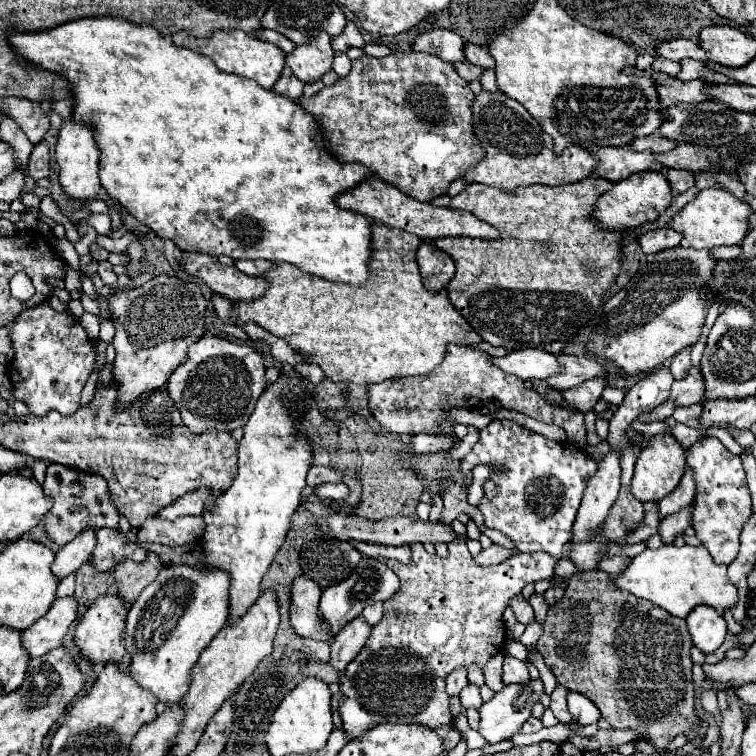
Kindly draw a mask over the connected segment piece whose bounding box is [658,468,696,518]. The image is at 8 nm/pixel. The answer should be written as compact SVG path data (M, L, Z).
M686 468L678 488L674 492L670 492L666 498L662 498L658 502L660 508L660 516L668 516L672 512L678 512L680 508L688 506L694 502L694 492L696 492L696 480L694 480L694 472L690 472L690 468Z

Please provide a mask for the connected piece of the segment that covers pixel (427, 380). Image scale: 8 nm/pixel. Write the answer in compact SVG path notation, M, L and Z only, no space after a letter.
M448 346L448 356L442 360L436 370L432 370L428 376L412 376L412 378L396 378L380 384L372 384L368 388L368 408L372 416L378 420L378 424L400 436L414 436L414 434L436 434L444 438L456 438L454 432L444 434L440 430L440 424L450 418L452 408L468 408L476 410L484 402L498 402L504 408L518 410L534 420L540 420L544 424L556 424L564 428L568 442L576 448L586 446L586 430L584 430L584 418L580 412L566 412L562 406L552 406L546 402L542 394L536 390L530 390L524 386L524 380L518 376L506 374L500 368L492 364L492 356L478 350L478 348L464 348L464 346Z

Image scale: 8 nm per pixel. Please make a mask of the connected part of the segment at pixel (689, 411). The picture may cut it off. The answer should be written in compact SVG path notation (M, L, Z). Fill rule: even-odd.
M692 404L692 406L684 406L684 408L676 408L676 414L674 414L674 420L680 422L680 424L686 424L690 428L698 428L702 432L706 432L708 428L704 428L700 424L700 418L702 418L702 404Z

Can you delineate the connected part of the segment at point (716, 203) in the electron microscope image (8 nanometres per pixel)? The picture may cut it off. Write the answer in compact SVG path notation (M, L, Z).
M706 188L702 190L696 200L688 202L674 218L672 228L682 234L680 246L692 246L692 248L716 248L716 246L732 246L742 244L744 236L748 234L750 216L754 210L748 202L732 196L728 190L722 188Z

